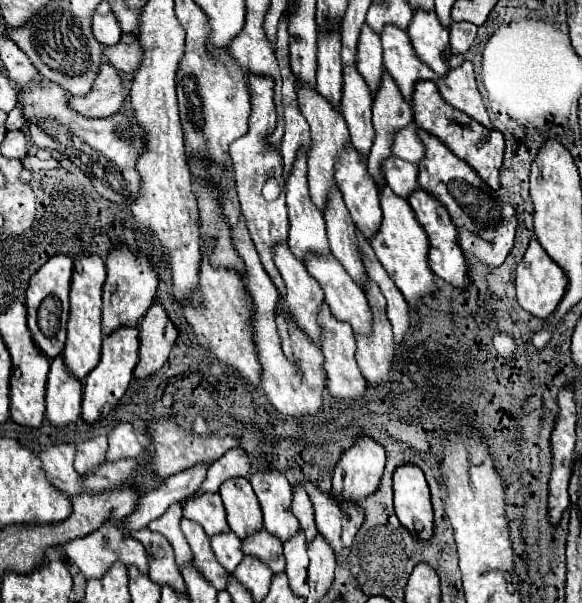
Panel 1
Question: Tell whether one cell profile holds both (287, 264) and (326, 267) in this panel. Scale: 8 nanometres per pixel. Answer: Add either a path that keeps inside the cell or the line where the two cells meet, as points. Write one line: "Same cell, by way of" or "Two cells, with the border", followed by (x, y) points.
Two cells, with the border (304, 262), (309, 274), (319, 282), (323, 289), (324, 303)

